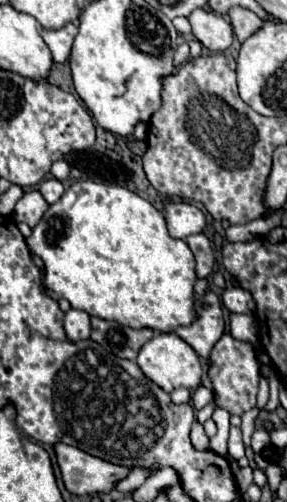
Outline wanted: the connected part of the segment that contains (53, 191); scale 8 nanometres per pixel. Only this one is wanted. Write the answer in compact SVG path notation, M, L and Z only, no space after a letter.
M45 178L41 184L39 184L39 192L43 194L43 198L53 204L57 202L61 196L63 196L63 184L57 180L57 178Z

